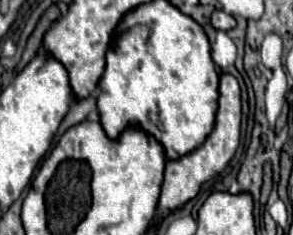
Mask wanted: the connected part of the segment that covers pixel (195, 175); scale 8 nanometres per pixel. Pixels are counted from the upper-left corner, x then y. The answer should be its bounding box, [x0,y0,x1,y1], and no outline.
[158,72,240,216]

